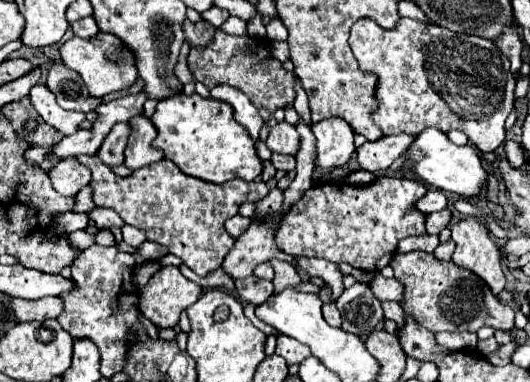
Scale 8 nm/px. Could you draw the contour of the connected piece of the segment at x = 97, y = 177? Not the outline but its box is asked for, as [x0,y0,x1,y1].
[77,155,269,277]

